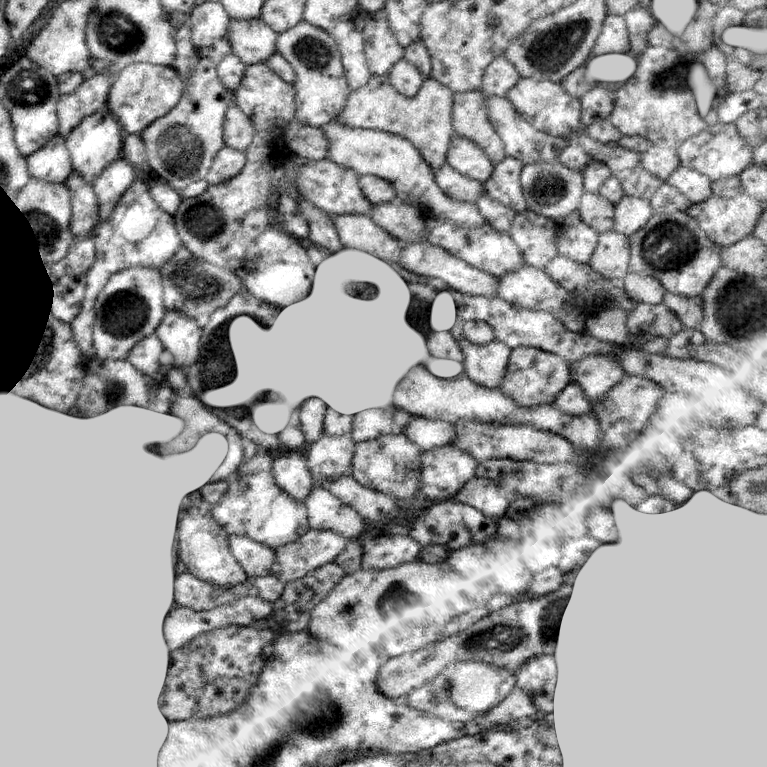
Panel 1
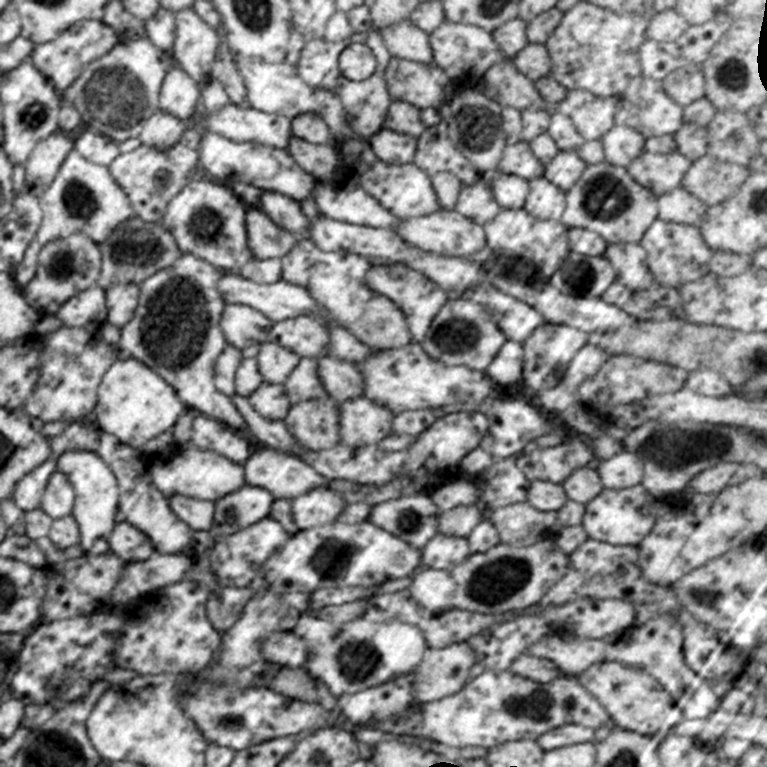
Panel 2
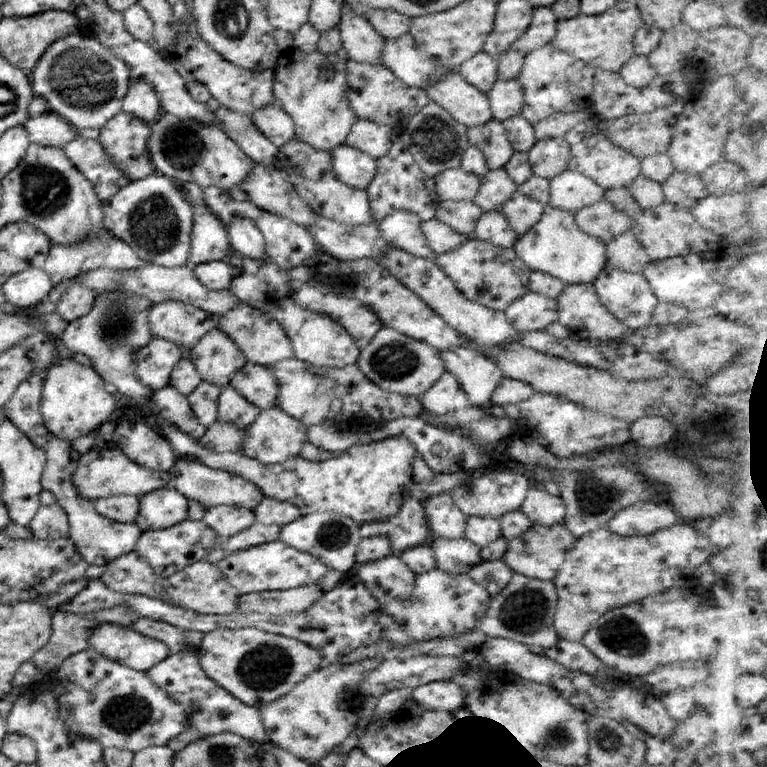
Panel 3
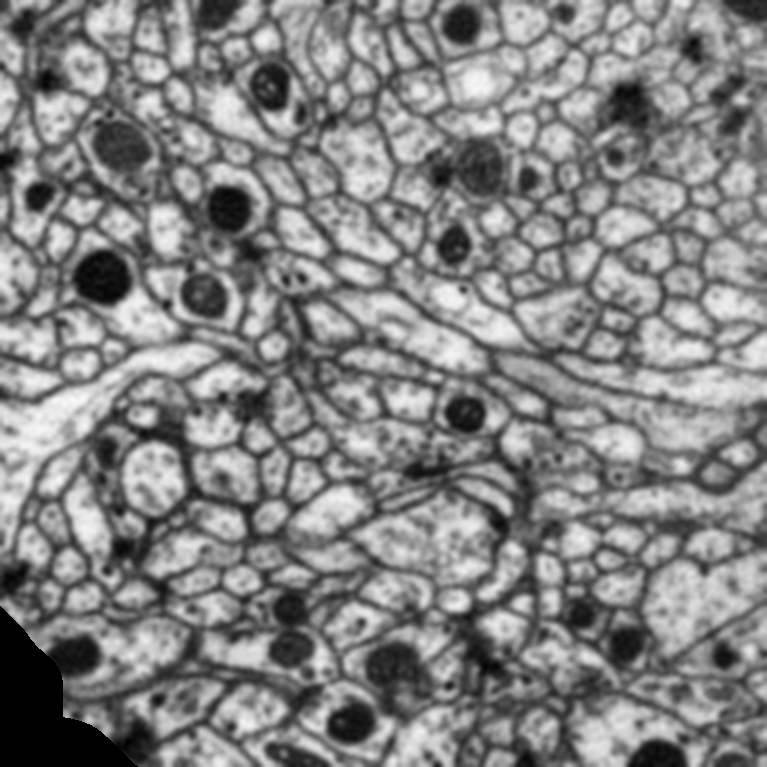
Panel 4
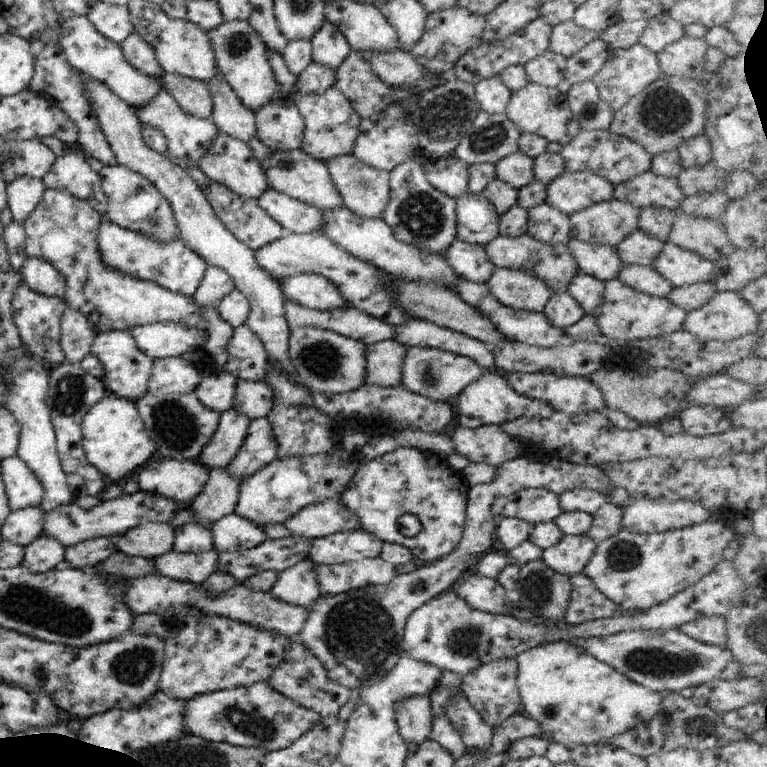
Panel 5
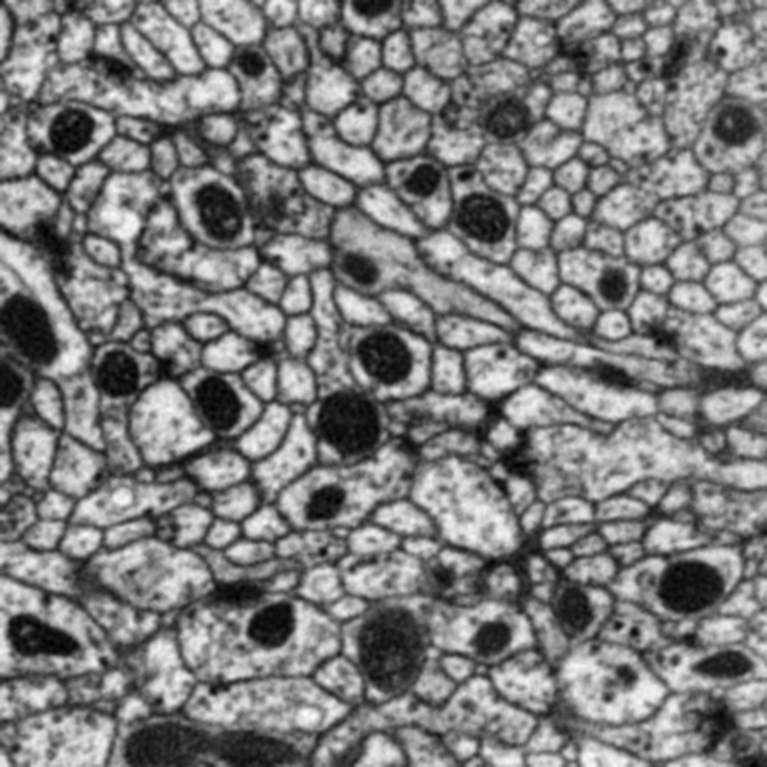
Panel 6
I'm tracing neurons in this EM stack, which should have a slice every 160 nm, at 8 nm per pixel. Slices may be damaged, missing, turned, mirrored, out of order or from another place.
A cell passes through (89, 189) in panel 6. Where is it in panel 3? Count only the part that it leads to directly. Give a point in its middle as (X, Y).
(10, 148)

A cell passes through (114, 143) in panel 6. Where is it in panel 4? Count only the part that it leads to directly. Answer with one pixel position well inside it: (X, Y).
(119, 223)

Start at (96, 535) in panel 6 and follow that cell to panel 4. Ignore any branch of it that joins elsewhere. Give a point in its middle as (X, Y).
(85, 597)

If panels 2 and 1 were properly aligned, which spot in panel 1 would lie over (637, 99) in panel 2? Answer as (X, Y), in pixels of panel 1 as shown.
(700, 150)

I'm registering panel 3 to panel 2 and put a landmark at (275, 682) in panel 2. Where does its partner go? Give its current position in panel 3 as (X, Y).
(185, 682)

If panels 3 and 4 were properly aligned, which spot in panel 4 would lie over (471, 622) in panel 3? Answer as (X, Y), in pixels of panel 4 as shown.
(564, 657)

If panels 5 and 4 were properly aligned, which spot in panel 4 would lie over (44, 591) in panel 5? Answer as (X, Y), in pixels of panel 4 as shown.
(91, 642)

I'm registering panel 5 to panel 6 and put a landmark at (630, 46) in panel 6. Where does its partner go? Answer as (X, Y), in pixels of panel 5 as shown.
(560, 40)

